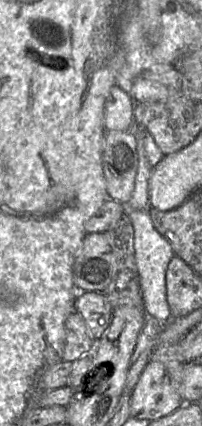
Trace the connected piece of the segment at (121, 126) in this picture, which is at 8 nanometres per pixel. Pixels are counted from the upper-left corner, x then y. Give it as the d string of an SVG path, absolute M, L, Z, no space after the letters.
M117 84L113 85L104 104L104 127L106 130L129 131L134 127L135 101Z

